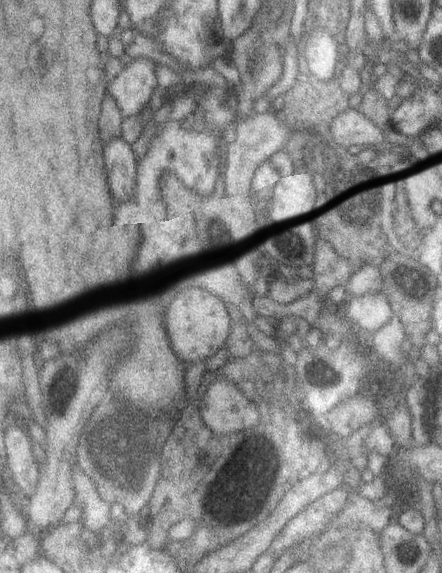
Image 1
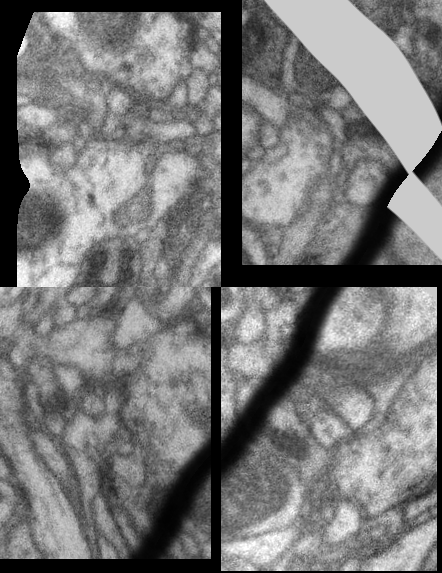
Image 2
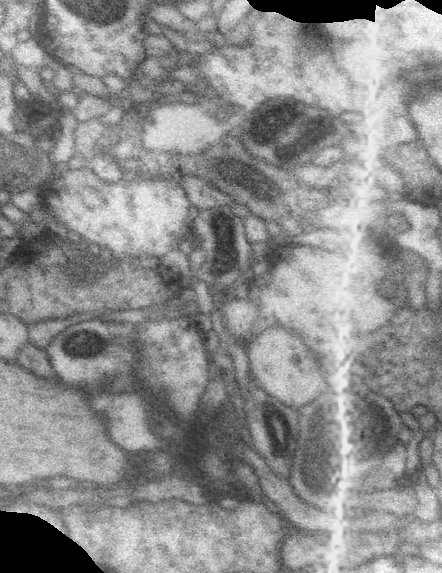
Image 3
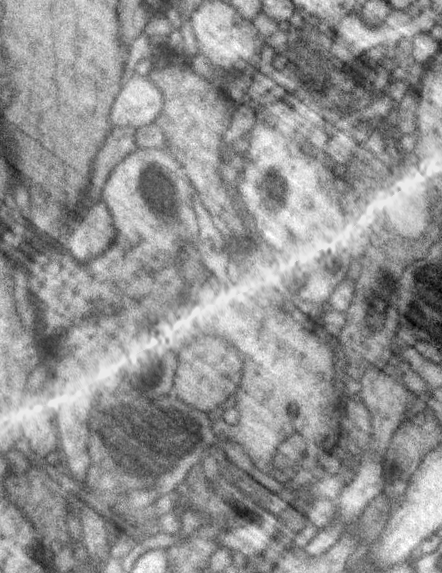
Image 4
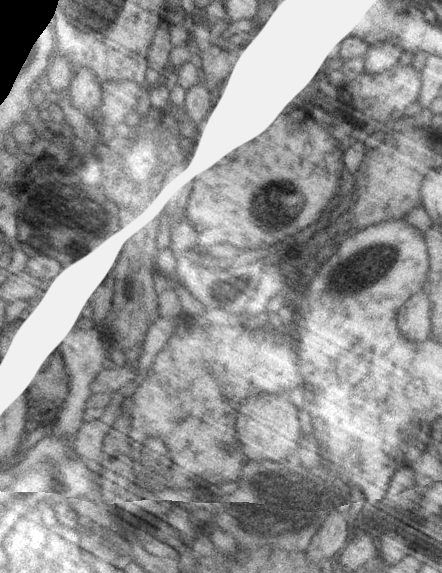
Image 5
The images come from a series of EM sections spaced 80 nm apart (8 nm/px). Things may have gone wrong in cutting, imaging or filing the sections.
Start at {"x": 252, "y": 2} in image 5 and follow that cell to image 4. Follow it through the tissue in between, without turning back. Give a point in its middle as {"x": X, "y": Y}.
{"x": 353, "y": 38}

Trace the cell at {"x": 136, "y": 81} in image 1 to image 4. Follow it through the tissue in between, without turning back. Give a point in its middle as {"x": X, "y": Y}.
{"x": 140, "y": 104}

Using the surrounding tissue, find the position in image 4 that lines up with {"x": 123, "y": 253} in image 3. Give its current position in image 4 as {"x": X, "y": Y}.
{"x": 255, "y": 193}

